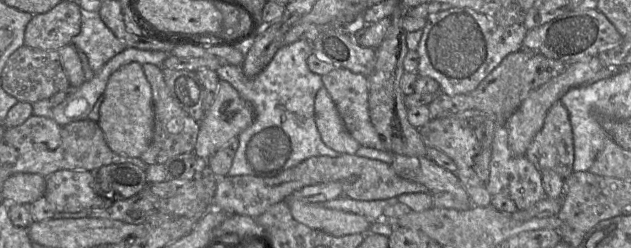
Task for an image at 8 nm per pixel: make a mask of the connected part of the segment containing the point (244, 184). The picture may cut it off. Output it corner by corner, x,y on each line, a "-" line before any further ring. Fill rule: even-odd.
341,154
338,157
310,157
273,177
252,175
224,176
218,178
213,208
229,214
257,218
270,206
288,199
293,192
310,185
325,182
343,184
343,195
358,201
397,199
402,194
430,193
422,184
401,178
390,164
356,154

